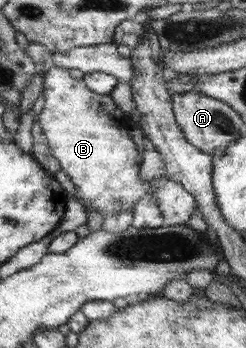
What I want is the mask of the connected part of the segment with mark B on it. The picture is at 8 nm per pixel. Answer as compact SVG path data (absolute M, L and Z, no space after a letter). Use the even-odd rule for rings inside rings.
M61 66L49 67L46 73L45 103L42 111L35 115L37 121L46 136L50 151L58 160L62 171L72 180L76 188L76 199L86 208L89 218L107 219L112 215L121 213L124 209L132 209L143 199L143 196L152 191L158 199L159 207L162 209L166 223L169 226L186 225L191 219L191 215L198 209L199 202L197 198L189 193L180 182L170 180L167 177L154 180L144 180L141 177L141 164L139 157L142 157L139 151L139 145L131 139L129 129L121 127L113 121L113 115L101 113L95 109L91 103L113 103L110 95L101 95L95 93L85 83L84 79L75 79L71 73Z

